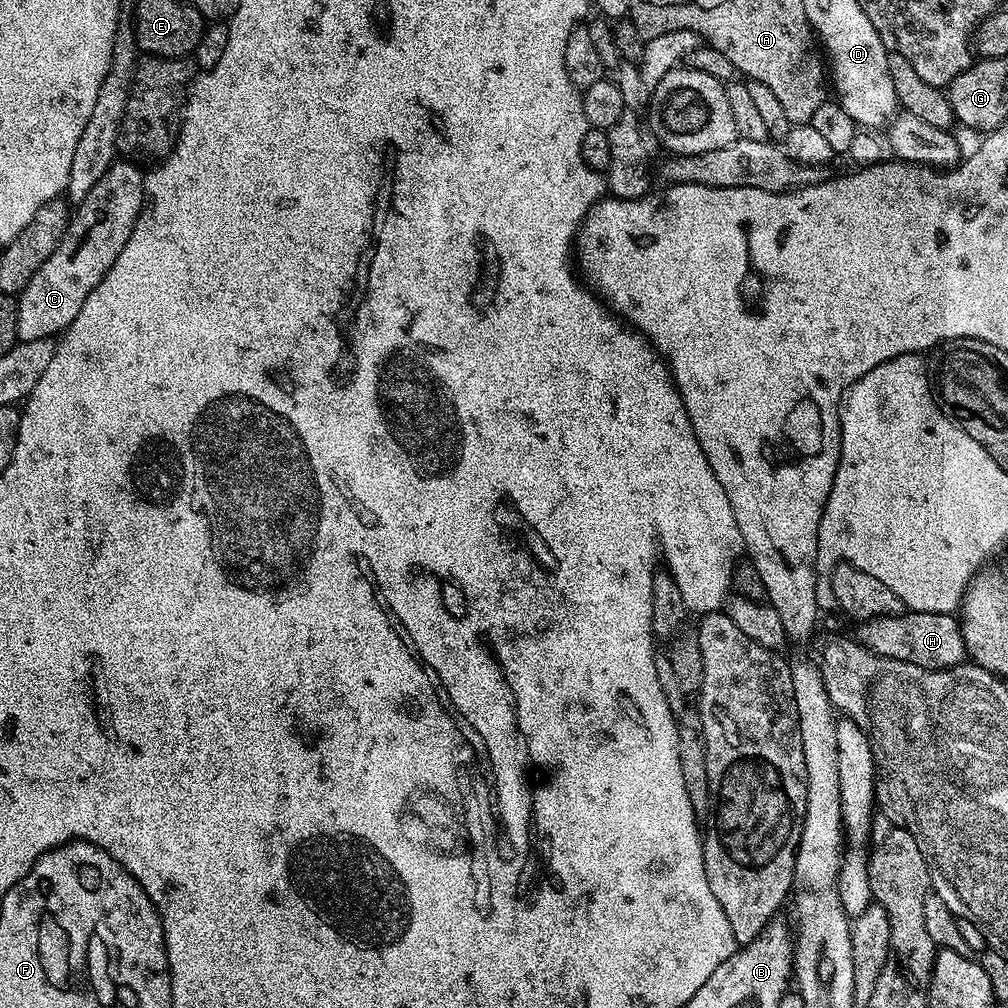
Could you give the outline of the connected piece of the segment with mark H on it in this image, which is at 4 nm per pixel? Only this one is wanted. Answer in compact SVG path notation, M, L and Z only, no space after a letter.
M905 611L898 616L876 616L859 625L858 639L874 654L905 660L926 670L942 670L965 663L961 621L950 612Z

